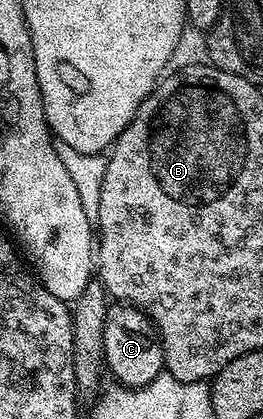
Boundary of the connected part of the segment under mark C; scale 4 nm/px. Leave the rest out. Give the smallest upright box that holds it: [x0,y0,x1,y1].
[102,302,165,388]

